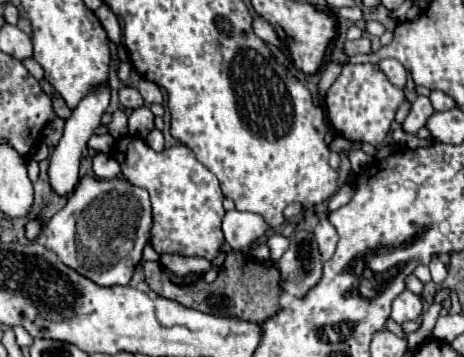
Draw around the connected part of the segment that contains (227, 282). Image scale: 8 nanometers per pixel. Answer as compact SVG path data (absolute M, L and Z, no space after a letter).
M227 242L221 246L221 252L225 252L223 270L219 272L217 280L211 284L207 284L203 276L195 276L195 274L187 274L179 278L171 270L165 270L165 266L161 266L159 262L143 262L145 282L155 294L207 314L225 314L225 316L233 314L251 322L265 322L271 316L275 316L279 310L279 294L281 294L281 276L277 274L277 268L273 264L267 266L247 260L243 252L231 250Z

